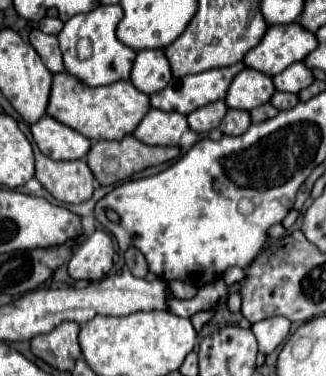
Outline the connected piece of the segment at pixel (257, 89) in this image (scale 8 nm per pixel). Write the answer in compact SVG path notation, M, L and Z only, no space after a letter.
M244 68L230 84L230 90L226 94L226 104L228 108L252 110L270 102L274 92L276 88L270 76L254 68Z

